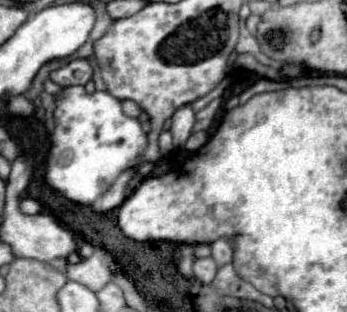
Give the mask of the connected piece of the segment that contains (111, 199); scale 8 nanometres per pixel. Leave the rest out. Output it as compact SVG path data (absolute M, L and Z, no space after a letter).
M128 170L126 174L122 174L122 178L118 178L118 182L114 182L114 186L92 208L96 212L110 212L110 210L118 208L124 202L124 198L126 198L126 184L128 184L128 180L132 178L134 172L136 170Z

